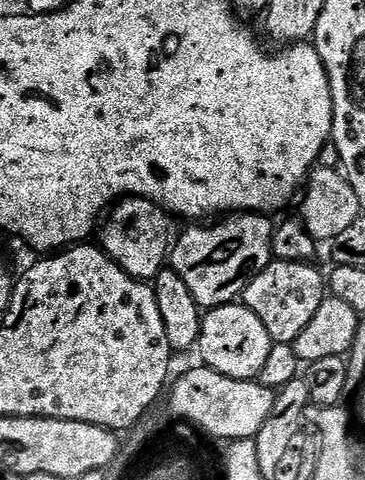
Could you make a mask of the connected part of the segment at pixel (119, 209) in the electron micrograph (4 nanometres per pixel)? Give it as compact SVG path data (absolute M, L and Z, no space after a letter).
M127 197L111 207L107 218L98 234L98 242L104 253L113 258L132 278L155 280L170 258L173 219L168 211L148 198Z

